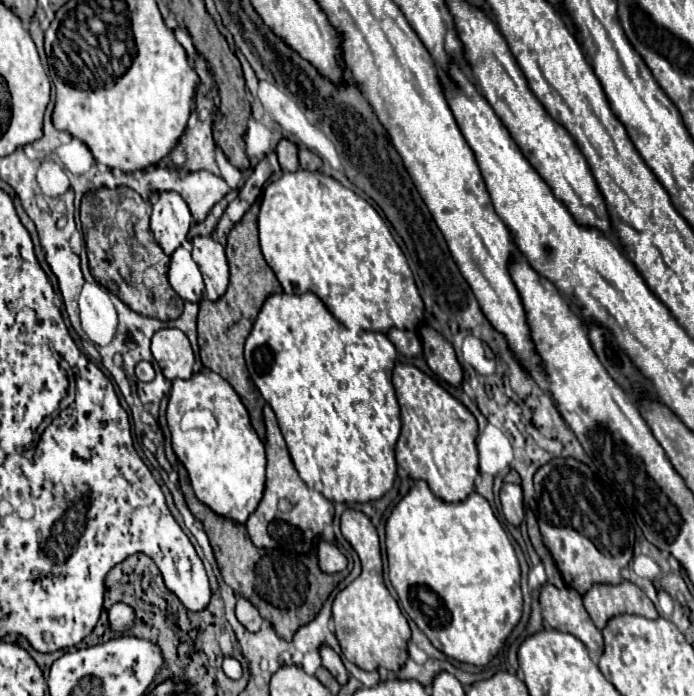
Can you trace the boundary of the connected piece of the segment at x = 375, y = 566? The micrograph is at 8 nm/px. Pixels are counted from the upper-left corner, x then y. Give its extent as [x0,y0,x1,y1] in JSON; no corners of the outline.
[332,508,410,670]

